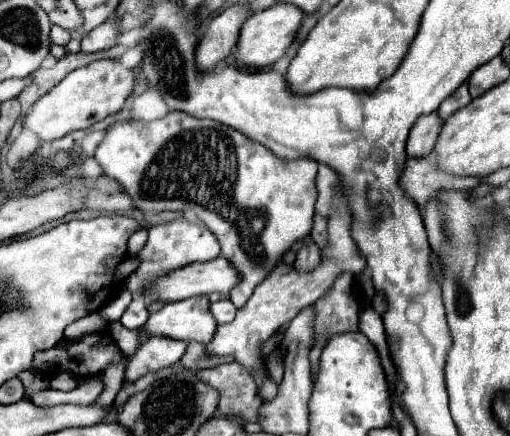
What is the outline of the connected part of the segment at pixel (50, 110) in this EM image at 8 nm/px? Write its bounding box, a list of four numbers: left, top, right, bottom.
[25,60,137,140]

